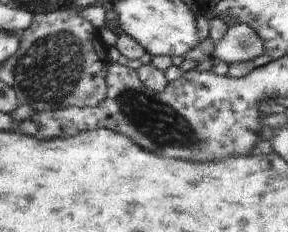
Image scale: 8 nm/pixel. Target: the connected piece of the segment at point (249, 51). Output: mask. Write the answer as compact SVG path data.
M244 22L232 25L223 38L215 44L213 58L226 64L255 59L263 53L262 39Z

